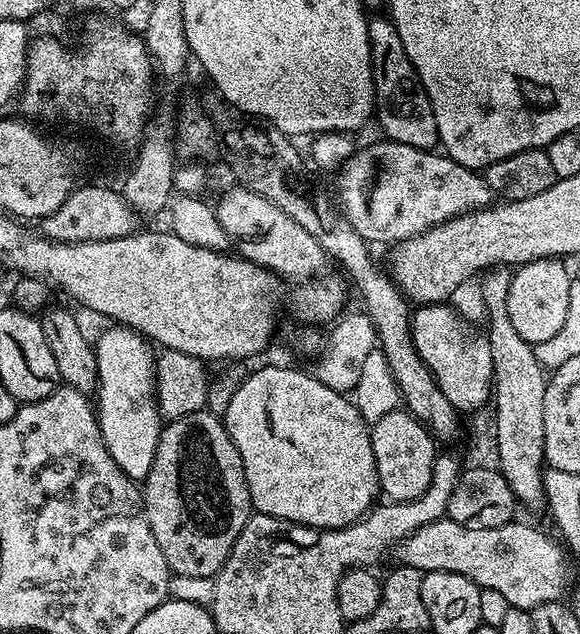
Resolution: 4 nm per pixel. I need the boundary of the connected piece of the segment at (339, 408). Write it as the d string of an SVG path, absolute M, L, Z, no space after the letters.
M266 365L255 373L251 372L238 384L238 390L232 395L224 414L224 424L232 443L236 443L236 451L240 451L250 492L250 503L257 512L292 521L295 525L310 525L314 529L343 529L345 525L351 525L352 522L359 521L362 516L369 513L375 502L379 500L378 464L376 455L372 453L370 425L360 415L360 411L349 396L332 391L332 387L324 387L324 383L317 381L309 372L301 373L298 369L285 369L282 365Z

